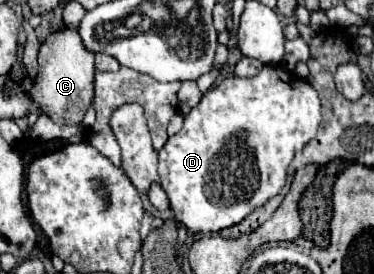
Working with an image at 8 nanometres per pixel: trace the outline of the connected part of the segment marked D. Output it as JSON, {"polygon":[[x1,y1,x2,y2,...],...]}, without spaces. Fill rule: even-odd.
{"polygon":[[265,65,261,73,251,79,225,77,217,87,203,93,199,105,185,115,183,129,169,137,159,149,161,187,169,197,175,219,193,233,219,233,229,225,241,223,253,209,265,205,265,201,281,193,287,181,289,163,293,161,295,153,315,137,319,123,321,99,317,91,309,83,293,77,293,73,287,73,281,65],[281,75,291,75,291,85,283,81],[245,137,257,137,257,151,247,147]]}

